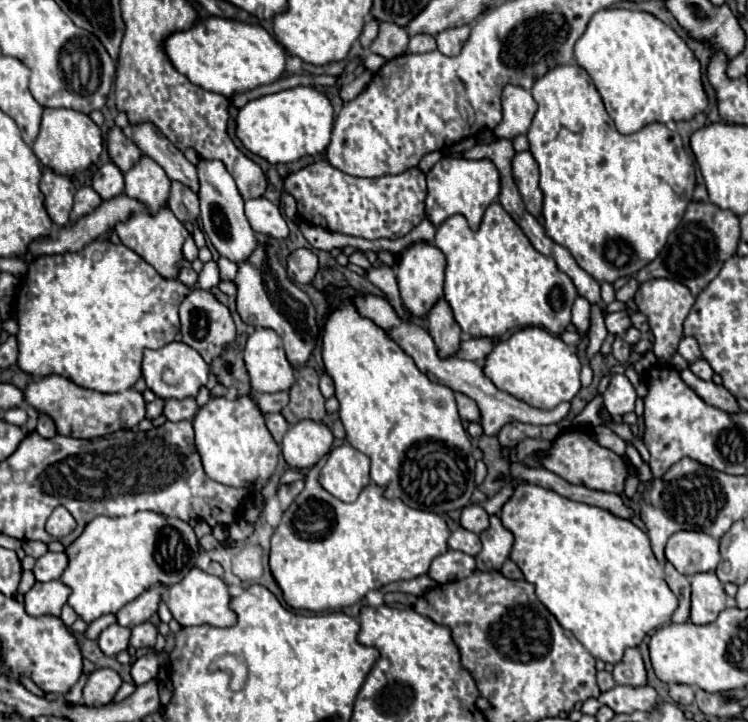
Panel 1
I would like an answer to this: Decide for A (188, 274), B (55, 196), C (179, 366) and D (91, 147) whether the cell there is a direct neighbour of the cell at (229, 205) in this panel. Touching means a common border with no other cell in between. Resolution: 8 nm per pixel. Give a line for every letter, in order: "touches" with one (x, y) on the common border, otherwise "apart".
A: apart
B: apart
C: apart
D: apart

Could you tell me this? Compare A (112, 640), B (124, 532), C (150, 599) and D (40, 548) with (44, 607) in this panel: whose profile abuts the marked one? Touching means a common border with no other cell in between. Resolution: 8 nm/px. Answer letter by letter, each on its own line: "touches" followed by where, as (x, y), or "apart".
A: apart
B: touches (67, 587)
C: apart
D: apart

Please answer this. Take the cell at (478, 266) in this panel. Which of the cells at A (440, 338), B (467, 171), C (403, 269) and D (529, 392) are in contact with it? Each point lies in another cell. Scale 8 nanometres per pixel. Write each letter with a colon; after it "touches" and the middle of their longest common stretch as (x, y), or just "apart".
A: touches (453, 314)
B: touches (467, 220)
C: touches (444, 267)
D: touches (531, 326)

